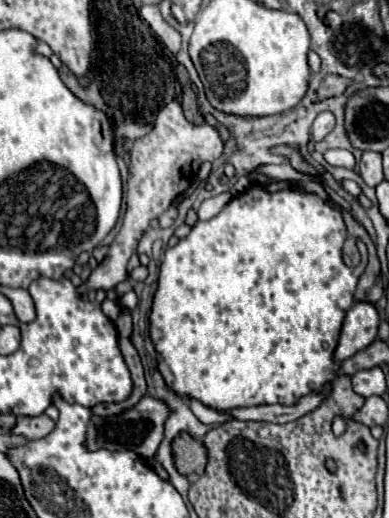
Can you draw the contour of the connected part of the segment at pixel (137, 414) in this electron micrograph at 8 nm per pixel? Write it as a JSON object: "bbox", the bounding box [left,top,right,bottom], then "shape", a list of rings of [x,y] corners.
{"bbox":[87,397,171,457],"shape":[[[143,397],[133,409],[117,415],[117,417],[93,417],[87,429],[87,445],[89,449],[133,449],[141,457],[153,457],[163,441],[163,427],[171,409],[165,401],[155,397]]]}

